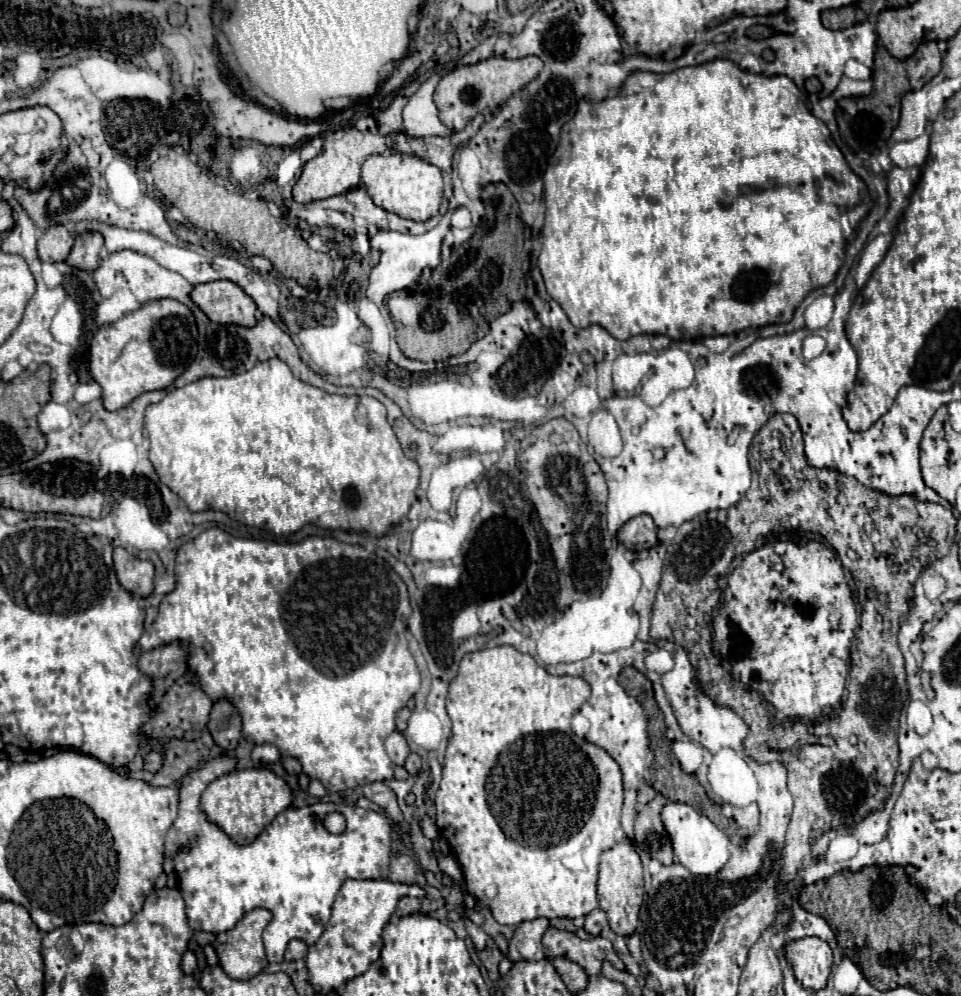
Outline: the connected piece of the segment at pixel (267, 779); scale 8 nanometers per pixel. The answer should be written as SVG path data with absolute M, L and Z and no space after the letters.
M252 768L240 772L228 772L208 784L200 798L200 810L206 818L224 830L232 842L250 844L282 810L292 804L292 790L288 784L266 768Z

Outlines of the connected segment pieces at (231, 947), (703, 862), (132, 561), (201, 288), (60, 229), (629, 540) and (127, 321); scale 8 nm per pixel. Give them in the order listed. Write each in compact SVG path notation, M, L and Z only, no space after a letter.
M254 908L252 912L248 912L232 930L226 930L222 934L216 936L214 940L214 948L220 960L220 966L224 968L224 972L236 980L250 980L252 976L260 974L268 960L264 954L264 946L262 946L262 932L268 926L268 922L272 920L272 914L266 908Z
M668 802L662 808L660 818L664 822L666 832L670 834L670 842L672 842L672 848L674 848L676 862L684 864L692 874L702 874L702 876L716 874L728 862L730 850L728 850L726 834L722 830L718 830L706 816L698 814L690 804Z
M124 548L114 550L114 570L118 582L124 590L134 596L148 596L152 592L154 566L148 560L138 560L130 556Z
M228 280L196 284L190 298L216 324L252 326L258 322L254 300Z
M62 224L52 226L38 240L38 256L42 262L64 262L72 250L72 244L74 238Z
M642 514L642 516L636 516L636 518L628 520L618 530L618 540L628 550L640 552L640 550L646 550L646 548L652 548L652 546L658 544L656 532L658 532L658 528L656 528L654 520L648 514Z
M154 300L142 304L138 310L126 314L118 322L110 326L102 326L92 342L90 342L90 374L92 378L102 386L102 404L106 410L114 412L124 406L128 406L134 398L138 398L144 392L154 392L154 390L164 390L172 386L172 382L192 364L196 358L196 344L198 340L198 330L192 312L180 304L178 300Z

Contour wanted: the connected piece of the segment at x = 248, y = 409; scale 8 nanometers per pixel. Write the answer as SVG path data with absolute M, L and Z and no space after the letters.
M278 358L260 362L252 370L238 376L230 376L230 378L208 376L192 384L186 384L184 388L176 388L168 392L162 402L146 408L146 430L150 434L150 462L160 476L160 482L164 482L172 492L176 492L186 502L190 512L202 512L202 510L230 512L228 516L232 520L246 526L270 530L276 536L288 536L298 532L306 524L316 524L318 528L342 528L342 530L352 530L360 534L370 534L374 538L382 538L398 524L400 518L408 514L412 500L416 500L420 468L414 460L404 456L400 442L386 420L384 404L380 404L376 398L370 396L326 394L324 390L294 378L290 368Z

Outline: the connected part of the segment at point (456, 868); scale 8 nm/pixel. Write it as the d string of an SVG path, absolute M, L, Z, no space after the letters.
M438 854L440 856L440 868L442 872L446 872L452 880L462 880L462 870L460 870L460 864L456 862L454 856L444 856L444 854Z

